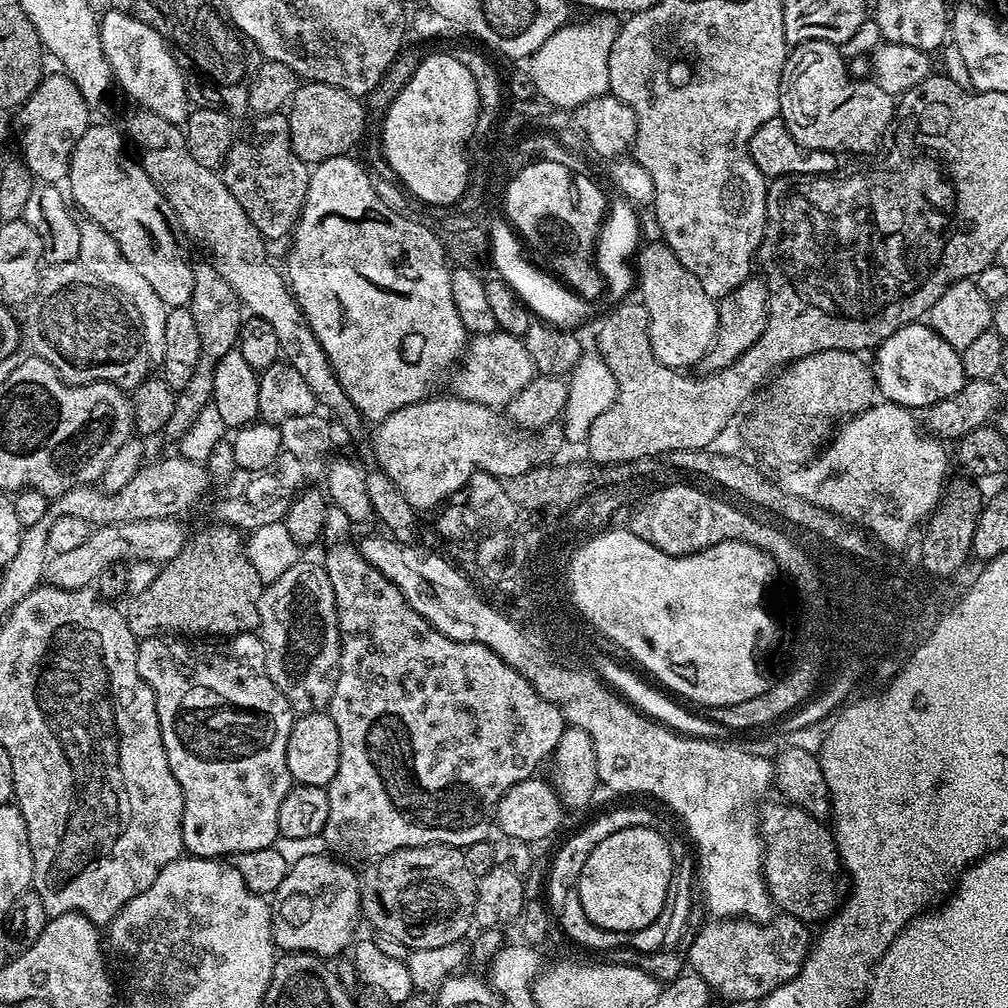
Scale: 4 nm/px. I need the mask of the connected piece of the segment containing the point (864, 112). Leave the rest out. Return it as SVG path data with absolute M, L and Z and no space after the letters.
M807 40L789 51L782 70L780 83L780 115L790 134L804 148L817 148L823 152L872 152L881 147L886 133L892 127L894 98L886 94L871 79L857 78L848 73L846 58L837 45L825 40Z

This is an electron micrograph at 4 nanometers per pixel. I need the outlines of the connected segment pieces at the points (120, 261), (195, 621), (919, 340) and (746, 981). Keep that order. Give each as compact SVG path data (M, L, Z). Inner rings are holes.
M85 219L83 223L79 225L78 254L80 259L78 263L87 272L94 274L96 283L103 284L105 288L115 292L121 301L131 309L134 316L134 311L136 311L137 317L135 316L135 319L138 321L140 335L144 338L149 361L156 366L163 365L164 355L166 354L166 314L169 309L168 304L162 302L162 298L158 298L158 294L152 289L150 282L146 282L146 277L138 274L138 270L134 270L134 266L130 266L130 262L126 262L118 242L114 242L114 238L110 238L110 234L106 234L106 230L102 230L102 226L98 226L89 219Z
M219 522L213 523L213 528L204 528L196 537L189 539L185 543L183 550L178 554L178 558L174 558L170 563L163 565L157 571L154 582L150 582L150 586L146 586L146 590L142 590L142 594L138 594L129 599L128 608L126 607L126 615L128 617L128 625L130 630L138 638L147 638L149 636L167 637L169 634L179 634L184 638L231 638L241 636L244 632L256 632L260 627L260 596L264 593L265 583L260 580L258 570L251 565L250 558L247 556L245 548L245 537L241 535L237 529Z
M924 322L907 324L890 334L886 342L875 348L874 356L877 393L887 403L900 404L909 410L929 408L934 402L961 392L966 383L961 353Z
M783 914L764 923L743 918L716 918L711 922L713 924L696 932L694 942L688 947L686 964L691 971L698 974L698 978L702 978L702 982L706 982L708 989L715 995L717 992L724 1000L759 1002L778 990L778 986L790 982L790 978L794 978L798 970L802 970L814 939L813 933L808 933L809 925L805 921Z

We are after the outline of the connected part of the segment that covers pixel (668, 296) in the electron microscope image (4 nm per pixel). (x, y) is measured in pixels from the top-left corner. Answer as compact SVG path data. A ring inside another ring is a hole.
M646 244L635 255L634 268L638 273L639 299L648 315L648 337L654 358L667 368L691 369L688 368L691 364L699 365L703 361L716 339L720 309L714 297L702 290L702 282L678 262L667 244Z

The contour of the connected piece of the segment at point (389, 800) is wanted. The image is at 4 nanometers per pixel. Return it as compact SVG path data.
M330 506L326 510L326 522L324 523L324 535L322 537L323 543L332 544L324 552L322 563L326 574L330 578L330 586L334 586L334 602L336 603L336 613L338 614L338 622L340 623L340 673L336 679L334 686L334 694L332 695L332 702L328 705L326 711L328 715L334 718L334 726L338 726L338 738L340 739L340 757L338 758L338 774L334 774L334 778L328 783L328 797L330 798L330 814L326 814L326 826L322 833L327 851L333 857L343 858L348 862L355 862L354 860L364 860L363 862L371 862L380 859L381 856L389 856L391 852L397 852L399 848L417 848L418 846L426 846L427 844L447 844L451 847L458 849L469 848L474 842L479 840L488 840L488 827L491 829L494 824L493 816L496 803L500 801L501 796L510 790L510 786L514 786L518 782L529 779L533 775L532 772L544 759L546 761L553 755L556 747L558 746L559 739L562 738L566 721L564 715L560 713L560 708L554 706L546 698L542 698L538 694L538 690L534 690L534 686L530 686L530 682L526 682L526 678L522 678L522 674L518 674L518 670L514 670L502 658L498 658L498 654L494 654L494 650L490 650L484 644L467 644L464 641L452 641L444 634L440 633L429 624L422 614L418 614L410 605L407 604L406 598L400 593L398 585L394 585L385 578L382 573L370 564L360 553L359 547L355 543L347 544L344 539L348 536L348 531L353 531L354 525L352 519L344 513L341 508Z

